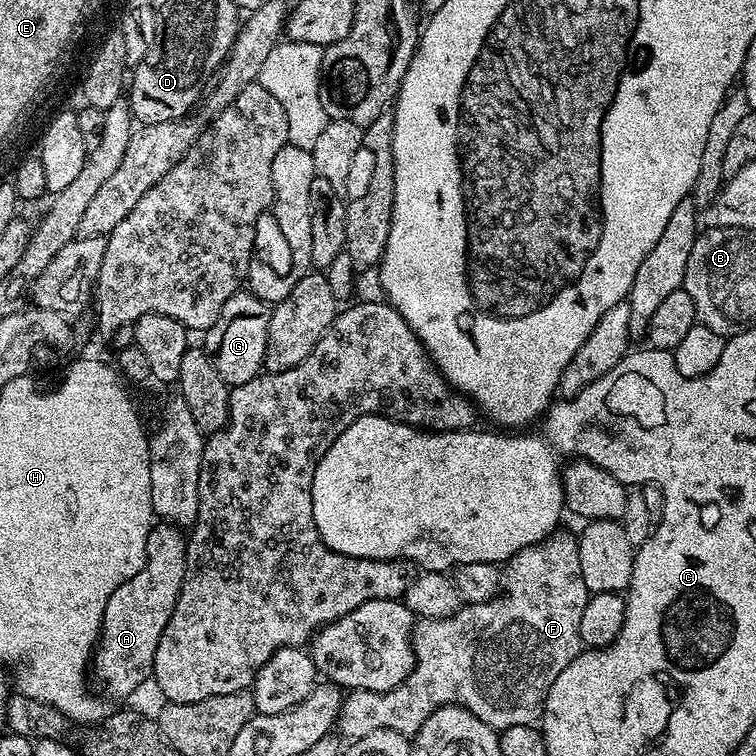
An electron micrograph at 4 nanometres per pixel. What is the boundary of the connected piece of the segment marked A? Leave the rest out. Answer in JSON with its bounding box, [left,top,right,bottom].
[94,522,187,700]

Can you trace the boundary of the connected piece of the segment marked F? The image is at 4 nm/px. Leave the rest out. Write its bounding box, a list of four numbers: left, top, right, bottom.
[338,530,590,741]

